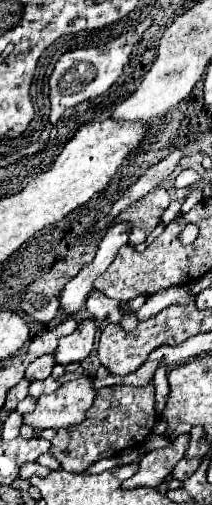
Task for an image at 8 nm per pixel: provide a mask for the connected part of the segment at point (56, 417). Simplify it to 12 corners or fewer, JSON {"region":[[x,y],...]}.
{"region":[[92,377],[42,395],[24,423],[42,429],[80,425],[94,401]]}

